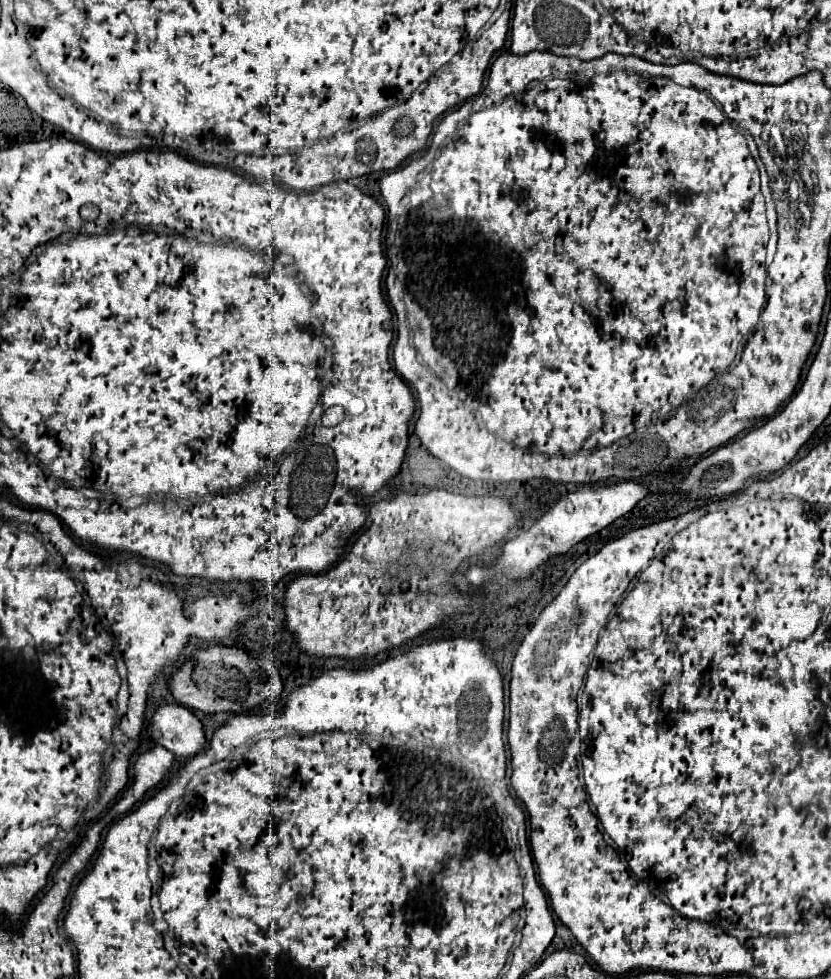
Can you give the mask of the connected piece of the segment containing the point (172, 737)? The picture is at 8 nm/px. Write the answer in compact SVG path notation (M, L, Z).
M183 705L159 707L150 720L150 735L152 725L161 733L157 743L173 751L177 757L191 759L205 747L205 731L201 721Z

